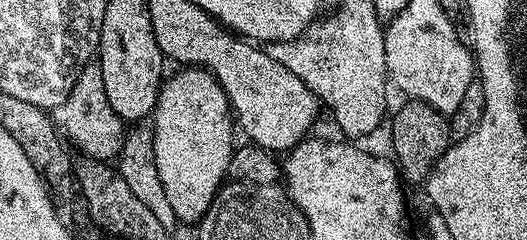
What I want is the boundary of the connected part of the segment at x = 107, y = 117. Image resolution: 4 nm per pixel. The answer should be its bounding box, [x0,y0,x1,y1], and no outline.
[55,66,126,161]

